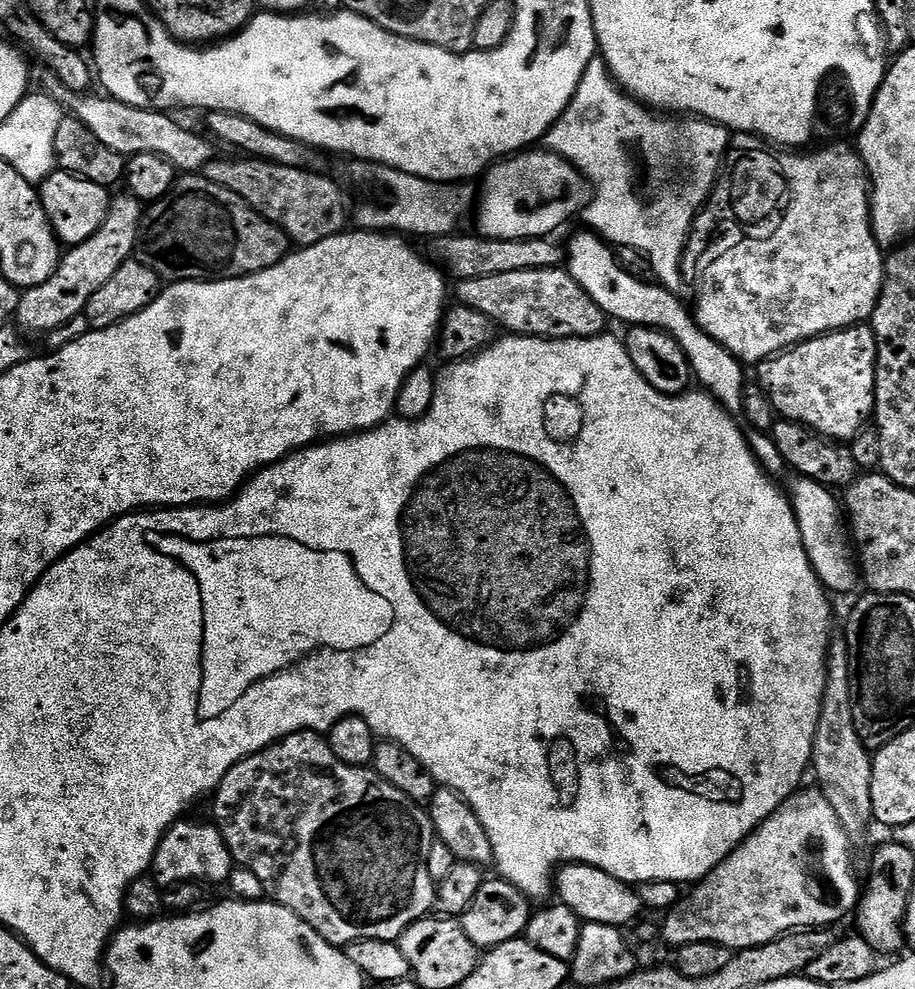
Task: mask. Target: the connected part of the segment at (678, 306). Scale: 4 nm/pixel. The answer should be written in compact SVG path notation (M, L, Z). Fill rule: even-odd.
M583 231L566 244L566 271L576 279L578 286L582 286L582 290L586 290L586 294L590 294L590 298L594 298L594 302L598 302L605 317L612 319L613 316L614 319L621 320L624 326L660 328L670 334L674 342L682 346L695 383L713 396L727 412L743 413L745 365L734 354L730 354L730 350L723 348L714 338L710 338L710 334L700 329L689 305L687 308L670 289L659 288L659 283L656 282L643 284L630 278L630 274L626 274L626 270L622 270L622 266L616 261L612 248L597 233Z

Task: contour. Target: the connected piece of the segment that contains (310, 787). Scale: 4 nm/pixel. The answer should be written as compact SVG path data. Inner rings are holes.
M295 732L284 740L246 756L231 768L217 786L212 800L214 823L226 846L230 846L233 861L239 867L250 870L261 880L264 895L278 906L286 906L302 922L306 922L328 944L347 946L359 940L394 940L399 941L400 935L415 920L425 919L433 911L438 895L438 884L430 878L430 870L426 870L426 858L430 854L430 846L434 839L432 817L421 805L415 804L402 790L394 790L390 782L383 780L371 767L359 768L350 766L338 758L334 758L334 750L330 750L327 739L318 732Z

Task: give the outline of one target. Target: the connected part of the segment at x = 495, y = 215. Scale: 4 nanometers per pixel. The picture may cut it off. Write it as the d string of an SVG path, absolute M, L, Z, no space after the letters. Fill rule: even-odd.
M528 150L501 159L487 169L480 209L476 212L479 235L499 240L551 237L590 199L590 185L568 160L547 150Z

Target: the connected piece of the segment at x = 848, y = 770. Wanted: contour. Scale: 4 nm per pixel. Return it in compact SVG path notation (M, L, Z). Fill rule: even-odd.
M836 638L828 646L828 673L826 690L818 714L818 730L814 734L811 771L816 771L819 791L830 802L834 814L842 822L849 837L857 838L864 827L873 823L872 799L872 756L870 749L858 738L854 726L854 706L850 702L850 666L848 665L848 641ZM837 639L837 640L836 640Z

